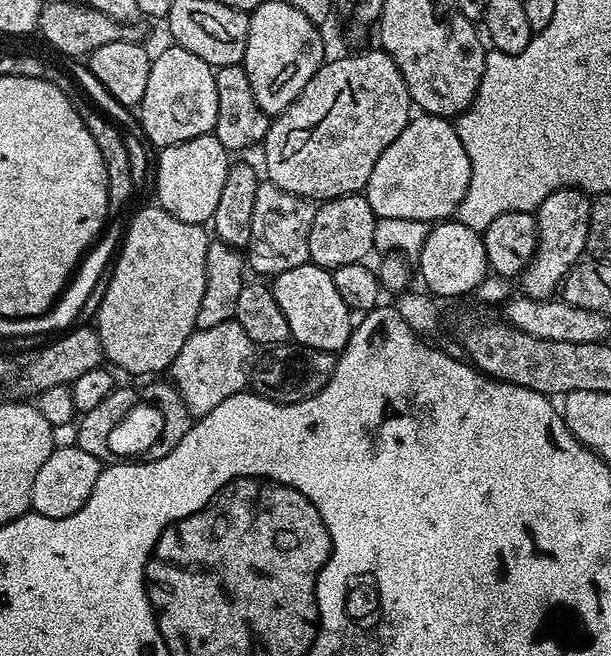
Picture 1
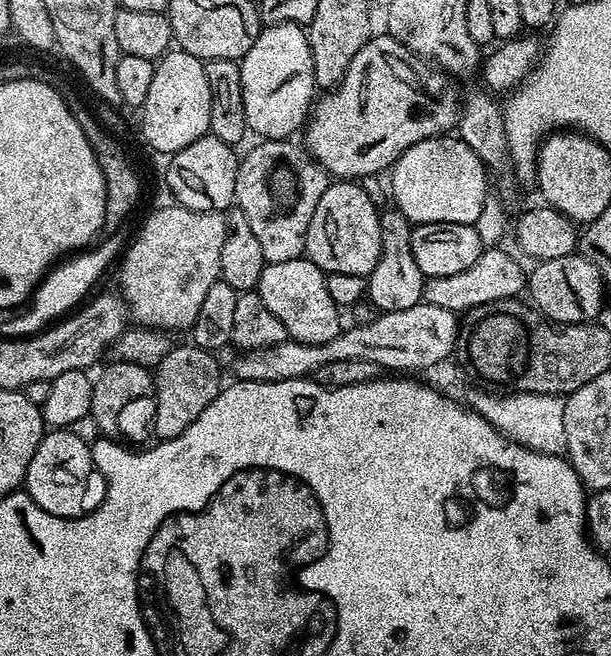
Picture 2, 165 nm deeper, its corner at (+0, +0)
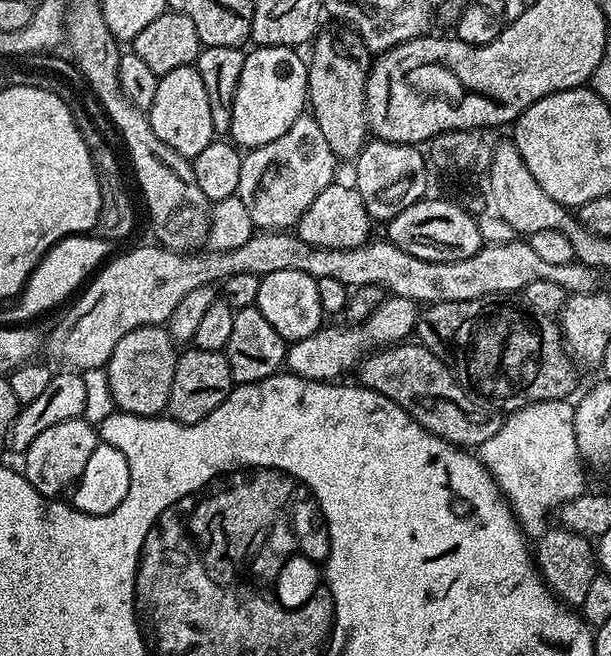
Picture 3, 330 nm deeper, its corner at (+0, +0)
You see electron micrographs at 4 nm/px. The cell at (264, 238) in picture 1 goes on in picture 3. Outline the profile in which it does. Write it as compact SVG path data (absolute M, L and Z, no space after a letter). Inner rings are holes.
M311 114L300 116L274 142L245 151L242 156L242 174L238 178L236 195L246 206L247 213L260 230L292 230L306 214L310 202L334 183L338 159L330 150L325 135Z

